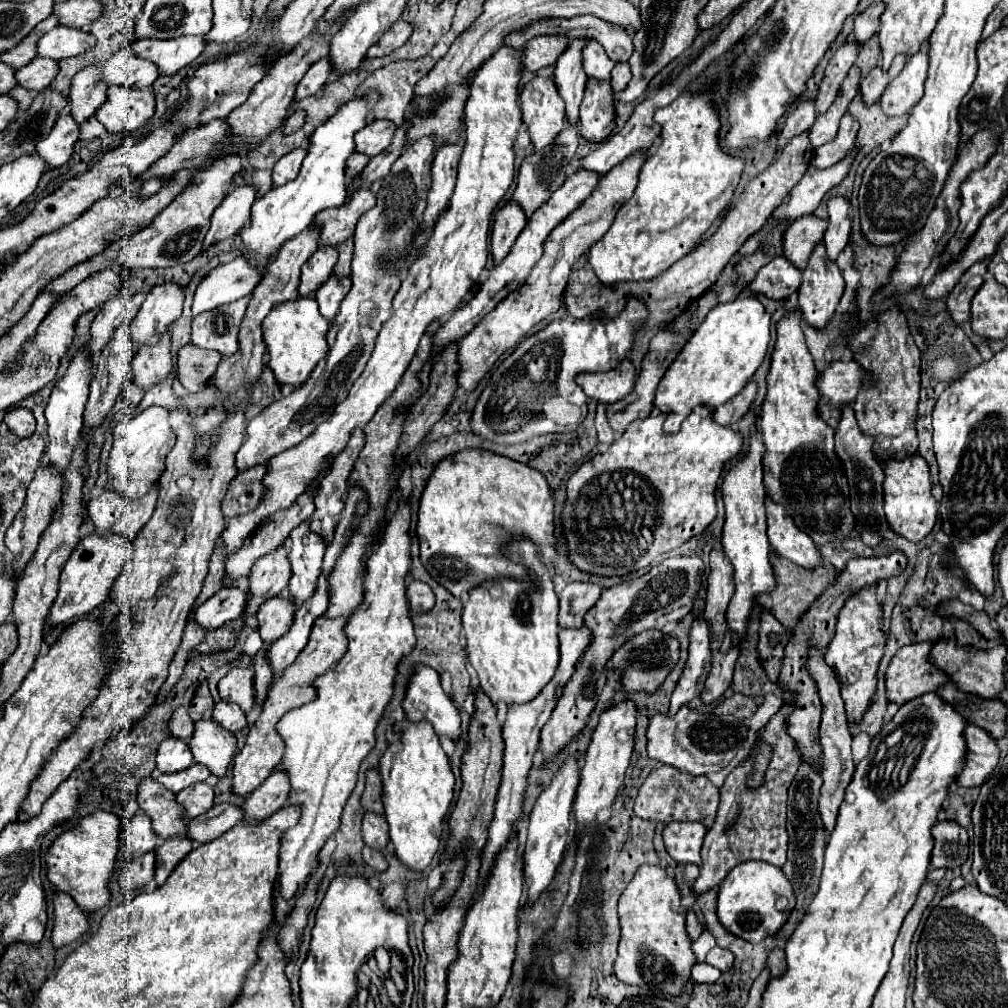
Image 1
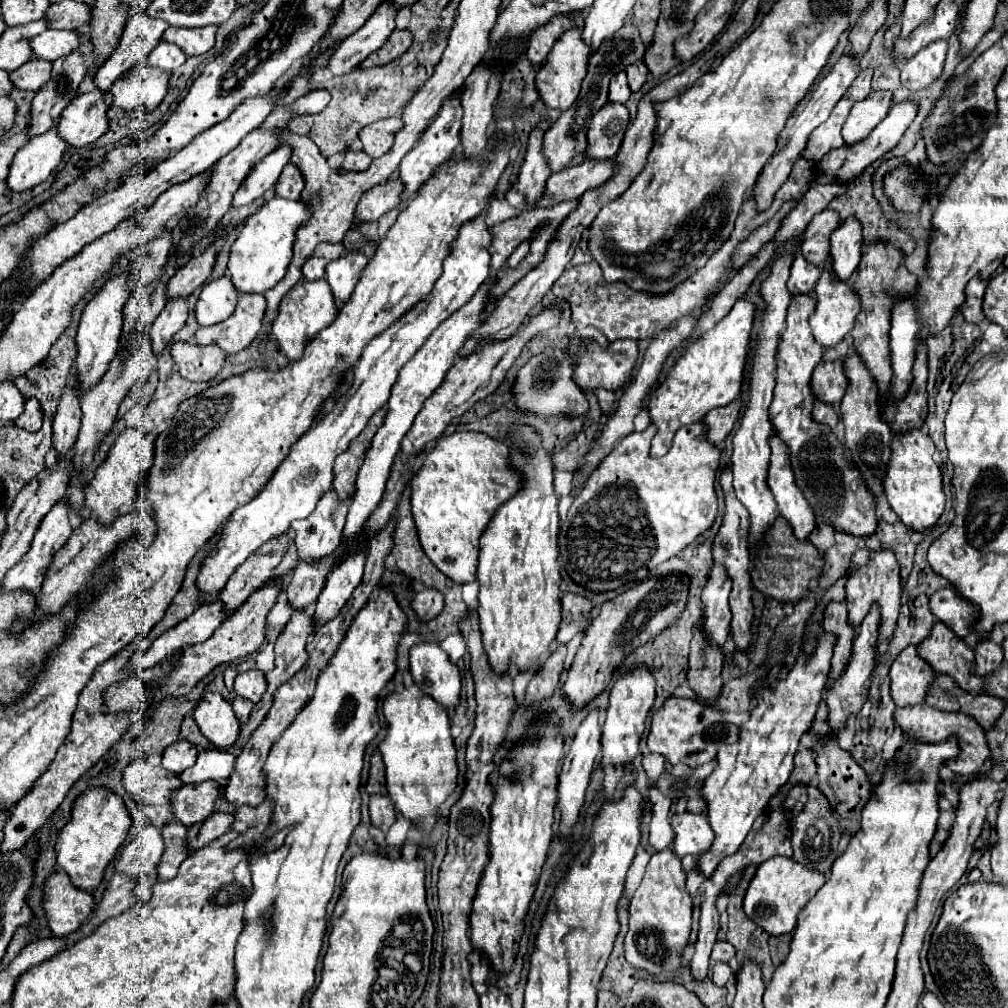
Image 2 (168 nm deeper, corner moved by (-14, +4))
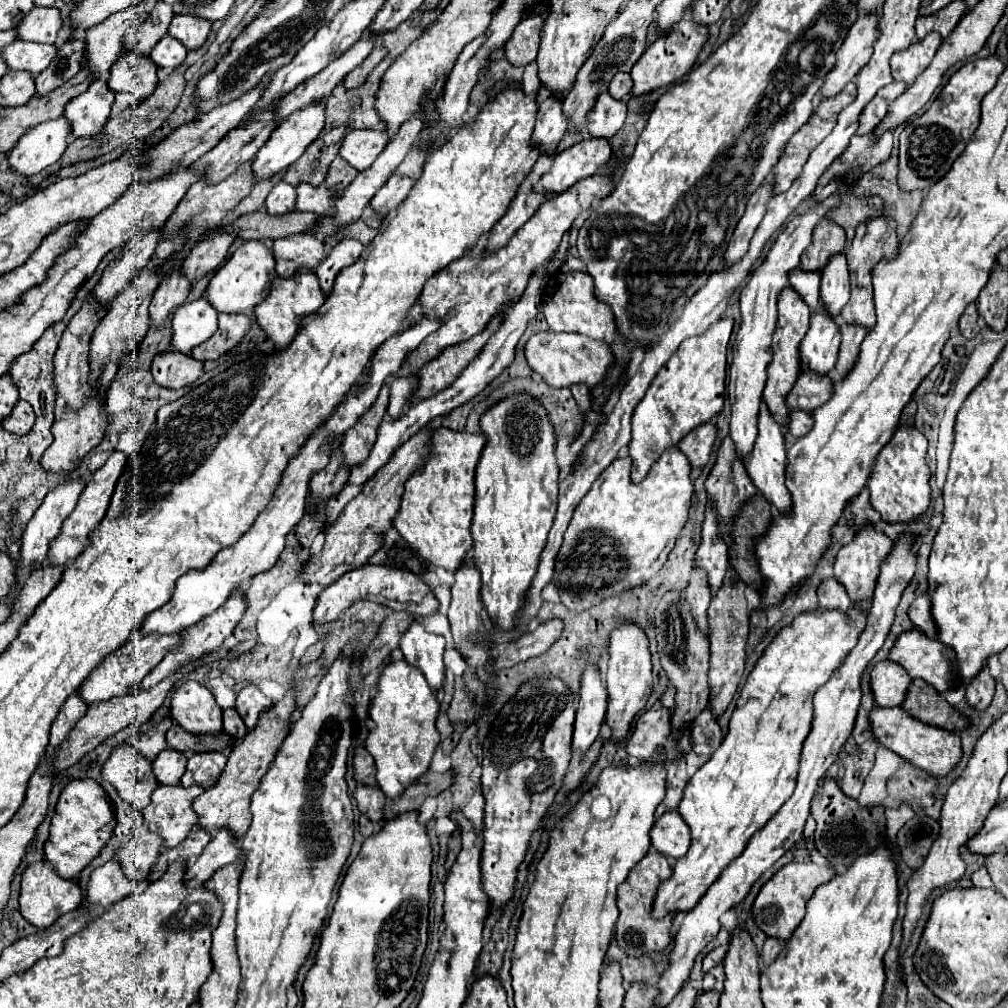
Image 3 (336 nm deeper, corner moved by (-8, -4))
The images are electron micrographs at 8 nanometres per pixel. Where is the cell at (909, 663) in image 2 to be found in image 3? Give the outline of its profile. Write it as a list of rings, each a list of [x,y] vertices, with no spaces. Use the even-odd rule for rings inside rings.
[[[876,662],[870,670],[870,690],[878,706],[900,706],[906,698],[910,686],[910,676],[900,664],[894,662]]]

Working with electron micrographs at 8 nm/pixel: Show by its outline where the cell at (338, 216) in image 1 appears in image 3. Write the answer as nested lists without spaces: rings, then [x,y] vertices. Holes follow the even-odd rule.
[[[394,174],[394,176],[378,190],[378,194],[372,198],[370,206],[372,206],[378,214],[386,216],[390,210],[398,208],[398,204],[402,204],[402,200],[408,196],[408,192],[412,190],[410,182],[412,182],[412,178],[408,178],[408,176],[396,176],[396,174]]]

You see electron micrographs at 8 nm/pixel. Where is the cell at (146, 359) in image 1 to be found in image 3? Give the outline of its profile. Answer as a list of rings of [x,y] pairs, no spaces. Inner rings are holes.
[[[180,266],[178,270],[174,270],[174,274],[170,274],[170,278],[166,278],[166,282],[160,282],[160,286],[154,292],[152,304],[150,304],[150,316],[154,318],[156,326],[164,322],[170,310],[174,310],[186,300],[190,288],[192,288],[192,282],[184,278]]]

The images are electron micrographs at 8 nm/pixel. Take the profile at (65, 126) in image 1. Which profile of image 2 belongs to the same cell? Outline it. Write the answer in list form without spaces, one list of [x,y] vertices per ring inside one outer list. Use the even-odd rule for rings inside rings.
[[[100,90],[76,96],[70,102],[70,106],[62,112],[62,118],[58,122],[60,138],[72,148],[92,144],[106,130],[108,130],[108,118],[106,118],[104,94]]]

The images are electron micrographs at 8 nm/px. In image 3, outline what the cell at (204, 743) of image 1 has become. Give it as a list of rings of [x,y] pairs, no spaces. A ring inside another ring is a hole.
[[[192,680],[182,682],[172,694],[170,716],[194,734],[216,734],[222,730],[222,708],[206,686]]]

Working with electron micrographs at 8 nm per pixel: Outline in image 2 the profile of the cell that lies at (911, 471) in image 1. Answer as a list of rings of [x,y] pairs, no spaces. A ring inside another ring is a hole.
[[[920,430],[896,434],[892,440],[892,456],[884,478],[884,492],[890,508],[914,532],[930,530],[944,512],[946,496],[942,488],[942,472],[938,462],[934,460],[934,454],[936,448],[932,440]]]

